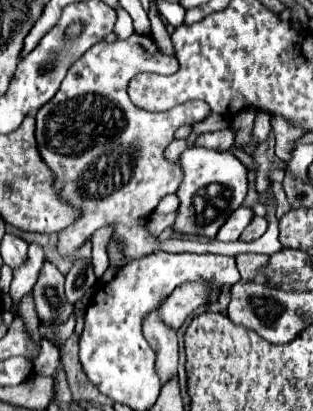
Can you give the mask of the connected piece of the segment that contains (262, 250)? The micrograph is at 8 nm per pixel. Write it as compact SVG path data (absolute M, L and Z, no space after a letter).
M133 34L125 40L115 40L115 42L97 42L91 46L77 62L75 66L69 68L59 92L37 112L37 144L39 152L43 154L43 160L51 170L55 172L55 188L61 192L65 200L69 200L75 208L83 210L83 216L69 226L67 230L59 232L59 252L61 256L71 256L97 228L115 224L115 234L113 238L119 238L123 242L123 250L127 250L127 262L133 258L141 258L145 254L165 250L165 252L195 252L195 254L223 254L223 256L239 256L243 252L259 252L259 254L275 254L281 244L279 244L279 220L276 217L276 205L272 198L273 193L270 188L268 192L268 202L266 207L266 219L269 227L267 232L253 240L251 244L245 242L219 242L219 240L209 240L209 242L197 242L197 240L187 240L187 238L169 238L165 242L157 240L149 230L147 230L147 220L151 212L157 208L159 200L167 194L177 192L179 184L183 182L183 168L179 162L169 162L165 158L165 148L173 142L173 134L179 126L183 124L195 124L201 122L211 110L205 102L191 100L185 104L179 104L171 108L169 112L145 112L135 108L135 104L127 96L127 86L133 76L139 72L155 72L155 74L175 74L179 70L177 58L171 58L163 54L155 40L151 36L143 34Z

